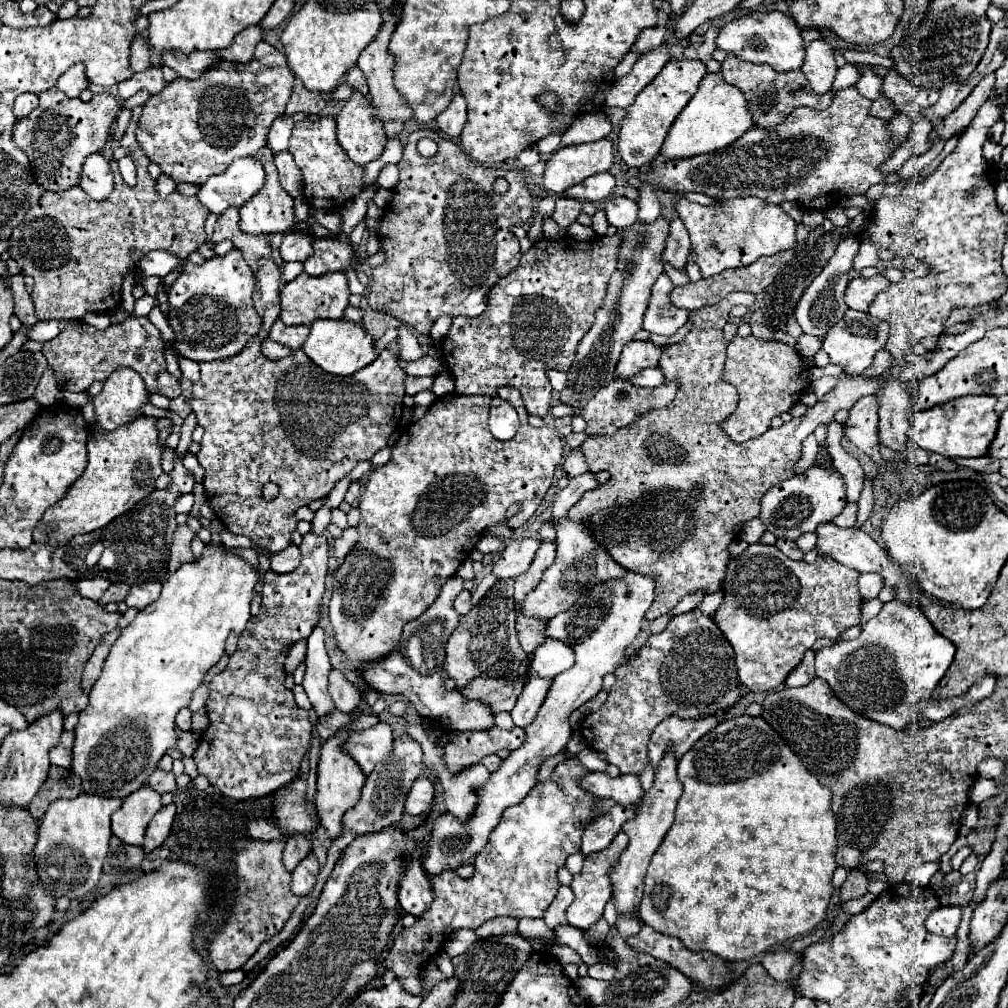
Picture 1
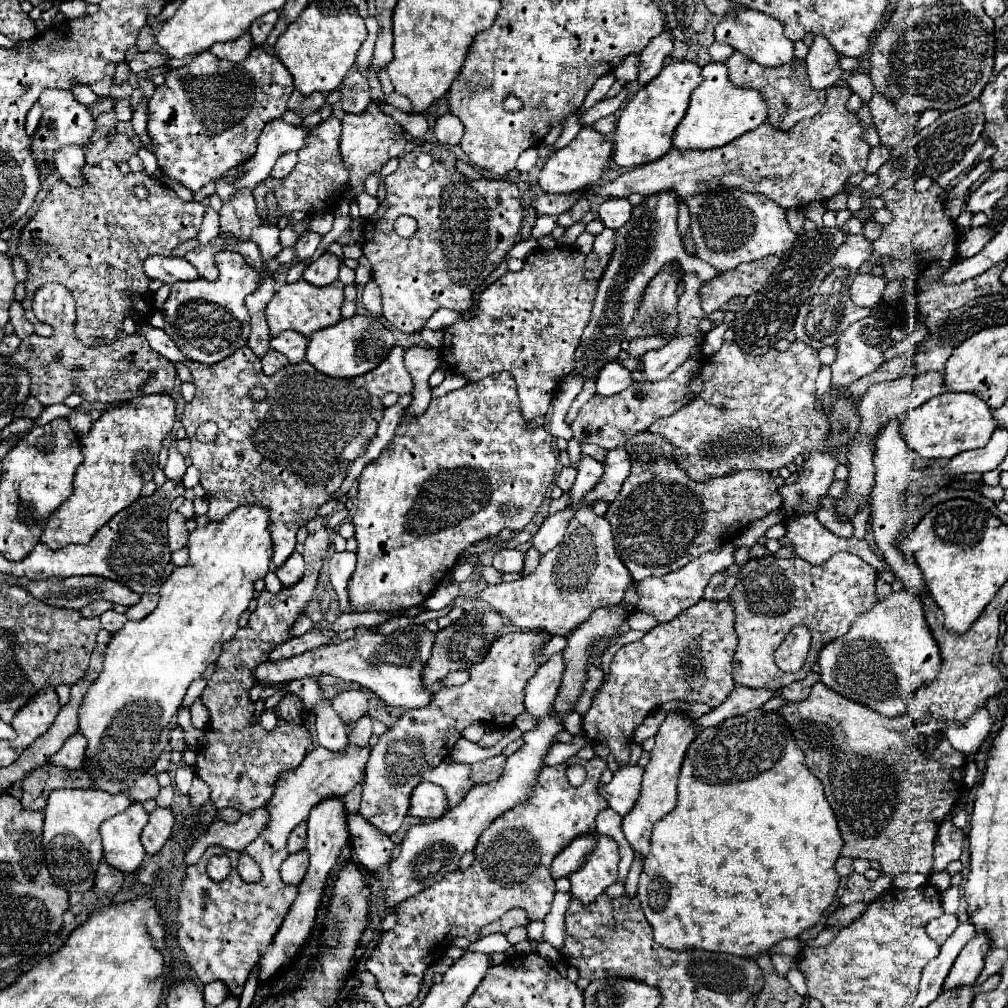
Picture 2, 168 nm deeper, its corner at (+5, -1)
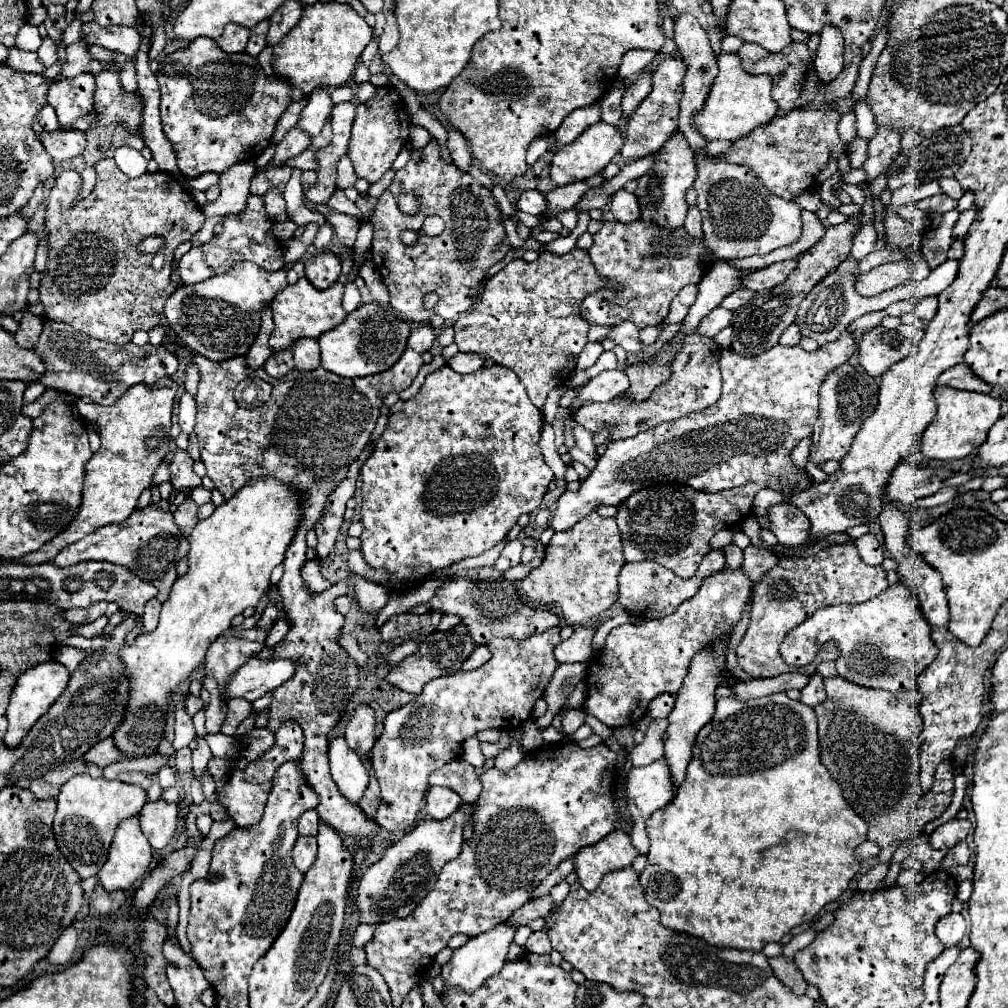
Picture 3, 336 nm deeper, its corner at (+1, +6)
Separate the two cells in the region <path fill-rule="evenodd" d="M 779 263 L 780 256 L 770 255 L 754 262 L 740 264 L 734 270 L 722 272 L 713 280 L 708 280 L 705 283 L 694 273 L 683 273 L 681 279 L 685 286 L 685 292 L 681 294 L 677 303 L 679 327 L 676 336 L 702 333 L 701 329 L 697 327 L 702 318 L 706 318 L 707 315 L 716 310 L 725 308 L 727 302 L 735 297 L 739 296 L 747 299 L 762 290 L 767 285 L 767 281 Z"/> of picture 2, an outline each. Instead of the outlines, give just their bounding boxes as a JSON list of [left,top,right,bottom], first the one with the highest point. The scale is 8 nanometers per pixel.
[[700,255,780,315],[676,273,707,336]]

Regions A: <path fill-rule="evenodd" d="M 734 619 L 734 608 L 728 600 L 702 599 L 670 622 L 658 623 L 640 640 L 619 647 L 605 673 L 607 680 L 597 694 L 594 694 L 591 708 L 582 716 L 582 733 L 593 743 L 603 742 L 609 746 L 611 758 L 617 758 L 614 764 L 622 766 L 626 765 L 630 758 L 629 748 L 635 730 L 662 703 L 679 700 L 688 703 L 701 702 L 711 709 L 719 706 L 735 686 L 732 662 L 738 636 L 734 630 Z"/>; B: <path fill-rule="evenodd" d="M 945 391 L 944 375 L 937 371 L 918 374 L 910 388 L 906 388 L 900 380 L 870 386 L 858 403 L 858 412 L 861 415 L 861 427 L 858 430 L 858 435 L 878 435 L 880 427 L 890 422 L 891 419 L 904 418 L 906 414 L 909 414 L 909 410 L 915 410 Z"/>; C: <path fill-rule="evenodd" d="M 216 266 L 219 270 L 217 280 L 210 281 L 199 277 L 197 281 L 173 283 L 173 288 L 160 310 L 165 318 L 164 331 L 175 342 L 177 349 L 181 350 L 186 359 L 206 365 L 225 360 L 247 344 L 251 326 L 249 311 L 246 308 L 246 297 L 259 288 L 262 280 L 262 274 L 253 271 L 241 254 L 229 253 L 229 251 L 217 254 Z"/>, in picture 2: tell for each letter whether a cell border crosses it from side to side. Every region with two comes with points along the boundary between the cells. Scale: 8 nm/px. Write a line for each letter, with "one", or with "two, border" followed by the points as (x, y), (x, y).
A: one
B: one
C: one

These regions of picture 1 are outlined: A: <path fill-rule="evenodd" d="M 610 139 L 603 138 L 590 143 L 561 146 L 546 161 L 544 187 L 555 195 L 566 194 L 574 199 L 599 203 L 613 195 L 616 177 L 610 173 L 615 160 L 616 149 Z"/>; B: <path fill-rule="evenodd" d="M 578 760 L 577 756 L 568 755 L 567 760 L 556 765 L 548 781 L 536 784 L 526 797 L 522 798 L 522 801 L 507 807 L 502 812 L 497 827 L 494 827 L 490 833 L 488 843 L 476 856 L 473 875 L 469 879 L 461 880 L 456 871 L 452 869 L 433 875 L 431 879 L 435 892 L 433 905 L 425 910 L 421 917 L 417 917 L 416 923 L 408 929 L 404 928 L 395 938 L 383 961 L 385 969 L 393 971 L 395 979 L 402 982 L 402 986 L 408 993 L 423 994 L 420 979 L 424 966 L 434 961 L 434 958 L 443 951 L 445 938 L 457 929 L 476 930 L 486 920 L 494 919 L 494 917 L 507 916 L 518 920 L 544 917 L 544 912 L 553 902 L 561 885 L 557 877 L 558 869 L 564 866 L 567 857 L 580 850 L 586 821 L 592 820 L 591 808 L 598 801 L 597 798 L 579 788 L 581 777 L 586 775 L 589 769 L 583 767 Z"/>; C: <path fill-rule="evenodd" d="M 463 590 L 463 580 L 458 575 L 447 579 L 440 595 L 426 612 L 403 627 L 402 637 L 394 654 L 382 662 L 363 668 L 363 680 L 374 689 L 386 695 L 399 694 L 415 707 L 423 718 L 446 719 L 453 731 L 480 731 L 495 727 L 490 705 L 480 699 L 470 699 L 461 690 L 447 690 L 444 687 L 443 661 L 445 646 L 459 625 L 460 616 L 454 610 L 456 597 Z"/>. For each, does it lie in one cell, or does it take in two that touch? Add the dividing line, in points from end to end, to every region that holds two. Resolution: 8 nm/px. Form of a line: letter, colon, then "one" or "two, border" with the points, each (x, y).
A: two, border (608, 170), (591, 174), (580, 183), (571, 187), (566, 193)
B: one
C: one

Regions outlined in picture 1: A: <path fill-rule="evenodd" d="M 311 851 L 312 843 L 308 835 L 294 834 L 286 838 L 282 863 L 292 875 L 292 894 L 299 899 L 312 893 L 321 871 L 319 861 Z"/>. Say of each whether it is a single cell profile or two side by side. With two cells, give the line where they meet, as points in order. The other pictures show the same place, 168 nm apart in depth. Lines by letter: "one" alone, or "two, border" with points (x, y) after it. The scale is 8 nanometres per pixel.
A: two, border (311, 852), (299, 862), (290, 873)

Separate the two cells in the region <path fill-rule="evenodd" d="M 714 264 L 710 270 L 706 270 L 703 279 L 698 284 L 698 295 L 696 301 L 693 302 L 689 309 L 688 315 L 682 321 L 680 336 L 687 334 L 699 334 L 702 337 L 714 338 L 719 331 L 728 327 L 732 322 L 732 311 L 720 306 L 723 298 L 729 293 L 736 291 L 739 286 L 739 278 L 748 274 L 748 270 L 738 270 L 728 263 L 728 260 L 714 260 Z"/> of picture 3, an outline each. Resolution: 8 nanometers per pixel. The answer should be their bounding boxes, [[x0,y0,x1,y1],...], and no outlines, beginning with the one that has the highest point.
[[680,260,748,336],[694,306,732,338]]

